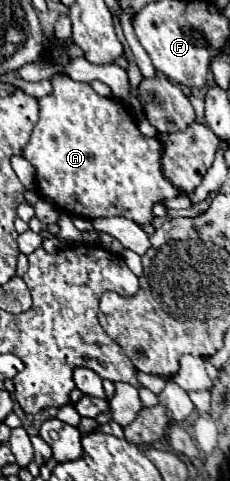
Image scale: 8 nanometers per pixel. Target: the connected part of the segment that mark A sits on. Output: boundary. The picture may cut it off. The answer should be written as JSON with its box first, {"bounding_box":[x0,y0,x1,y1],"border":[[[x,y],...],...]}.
{"bounding_box":[23,75,181,225],"border":[[[53,75],[53,93],[39,99],[39,121],[33,127],[29,143],[23,147],[23,157],[35,167],[37,193],[51,201],[61,213],[95,219],[95,217],[125,217],[137,225],[155,223],[153,205],[159,199],[175,199],[181,191],[165,179],[161,171],[163,143],[157,137],[145,137],[131,111],[123,101],[97,95],[89,83],[73,81],[63,75]]]}

